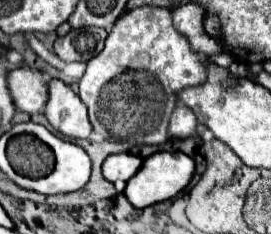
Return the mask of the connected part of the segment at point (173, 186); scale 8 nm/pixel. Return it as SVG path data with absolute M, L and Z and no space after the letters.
M155 152L149 158L143 160L143 166L139 172L127 182L125 196L135 208L147 208L151 204L175 198L183 188L189 184L191 176L195 172L195 162L183 154L183 152Z

